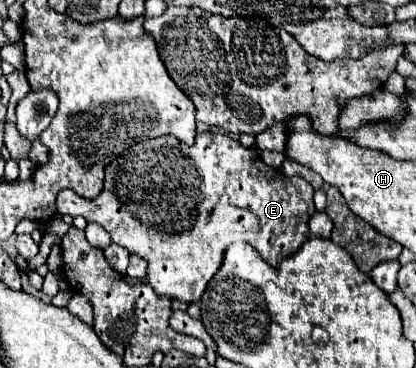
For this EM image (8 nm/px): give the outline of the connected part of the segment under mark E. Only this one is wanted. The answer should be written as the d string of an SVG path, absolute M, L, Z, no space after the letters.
M205 131L205 133L199 133L197 135L195 145L191 145L191 147L185 145L185 143L181 143L181 141L177 141L177 137L163 135L159 139L149 139L149 141L143 141L143 143L137 143L137 145L125 149L119 157L115 157L107 165L107 169L105 169L105 187L103 187L103 191L101 191L99 197L85 199L85 197L77 197L73 191L61 191L57 195L57 213L61 213L61 215L67 213L67 215L73 215L73 217L83 215L87 221L99 223L111 235L111 239L117 245L121 245L121 247L125 247L125 249L129 249L133 253L139 253L147 261L147 283L151 283L151 287L155 289L157 295L171 297L171 299L179 299L183 303L197 303L201 299L207 283L211 281L211 277L223 265L223 253L225 253L227 245L231 245L235 241L247 241L249 245L253 245L259 251L259 255L271 267L277 267L281 261L285 261L287 255L293 255L309 239L309 235L305 233L305 231L309 231L309 229L305 229L305 223L315 213L315 205L313 205L313 187L311 187L311 183L307 183L301 177L291 177L289 179L283 171L265 165L257 149L247 149L239 141L235 141L235 139L227 137L227 135L221 135L221 133L215 135L211 131Z

